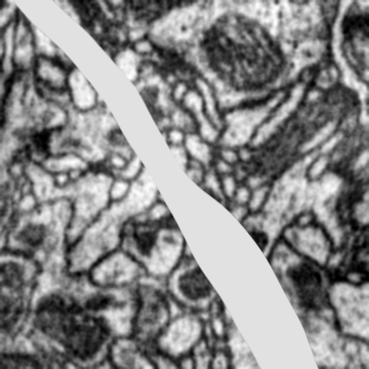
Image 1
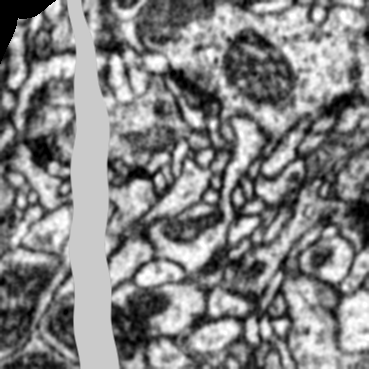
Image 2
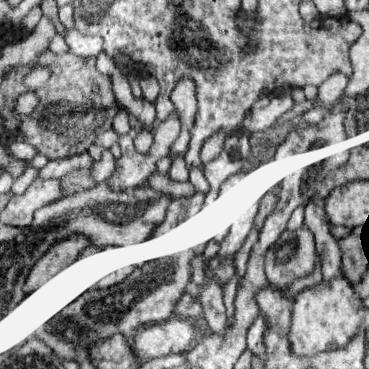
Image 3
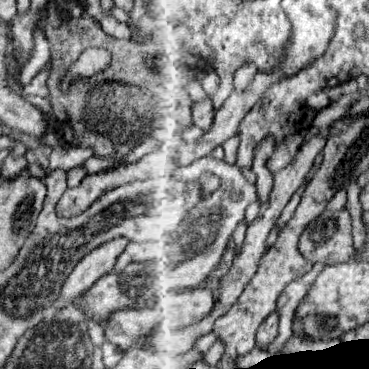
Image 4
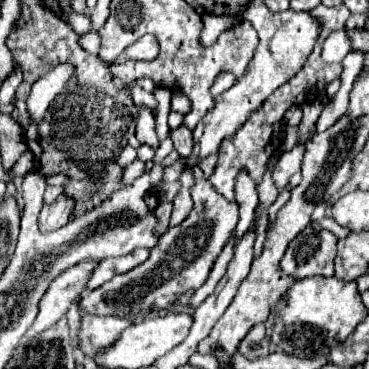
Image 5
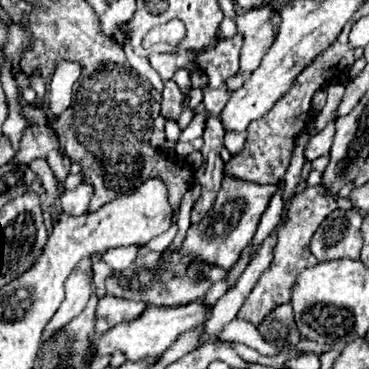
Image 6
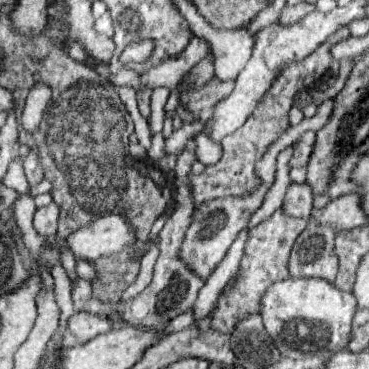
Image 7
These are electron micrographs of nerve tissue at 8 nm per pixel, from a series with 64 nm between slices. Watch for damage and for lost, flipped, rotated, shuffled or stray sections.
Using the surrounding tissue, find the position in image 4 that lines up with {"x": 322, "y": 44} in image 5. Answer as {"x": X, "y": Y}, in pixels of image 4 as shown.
{"x": 349, "y": 28}

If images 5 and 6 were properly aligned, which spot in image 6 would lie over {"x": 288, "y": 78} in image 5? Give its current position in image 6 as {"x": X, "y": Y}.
{"x": 314, "y": 62}

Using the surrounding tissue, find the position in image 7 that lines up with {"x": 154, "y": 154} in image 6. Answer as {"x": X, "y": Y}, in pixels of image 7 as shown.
{"x": 128, "y": 171}

